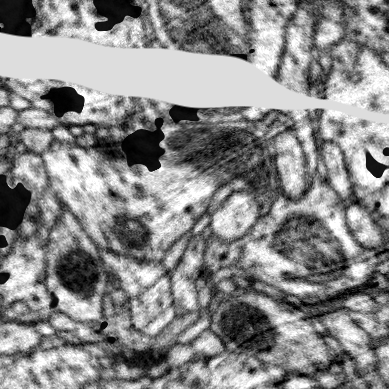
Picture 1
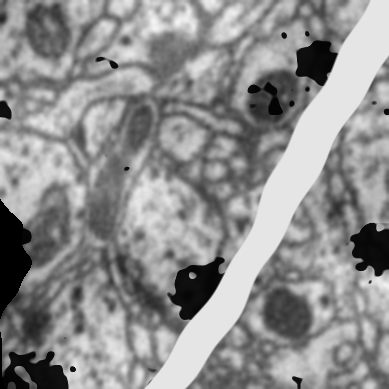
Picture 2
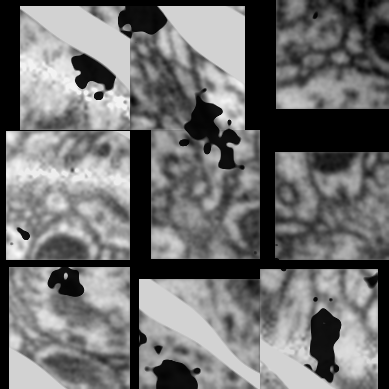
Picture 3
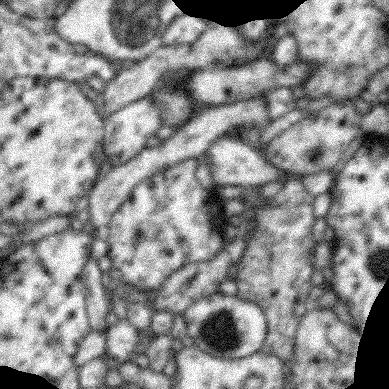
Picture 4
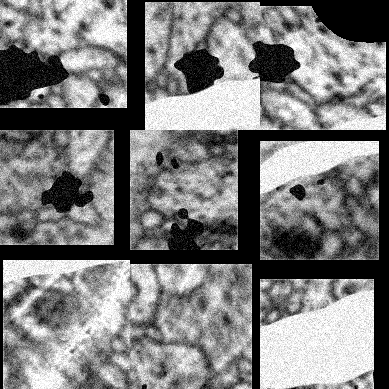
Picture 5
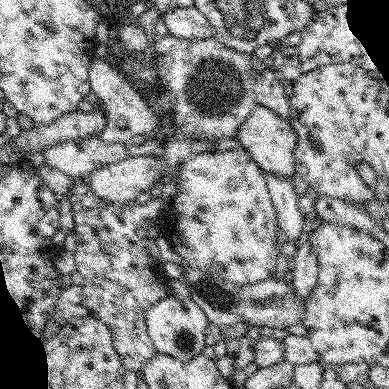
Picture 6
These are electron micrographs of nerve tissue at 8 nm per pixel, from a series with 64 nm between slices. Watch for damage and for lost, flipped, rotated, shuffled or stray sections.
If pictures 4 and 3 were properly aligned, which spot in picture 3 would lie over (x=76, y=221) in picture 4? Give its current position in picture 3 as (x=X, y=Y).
(x=32, y=337)

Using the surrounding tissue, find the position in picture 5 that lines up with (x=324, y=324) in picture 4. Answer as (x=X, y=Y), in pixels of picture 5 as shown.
(x=196, y=372)

